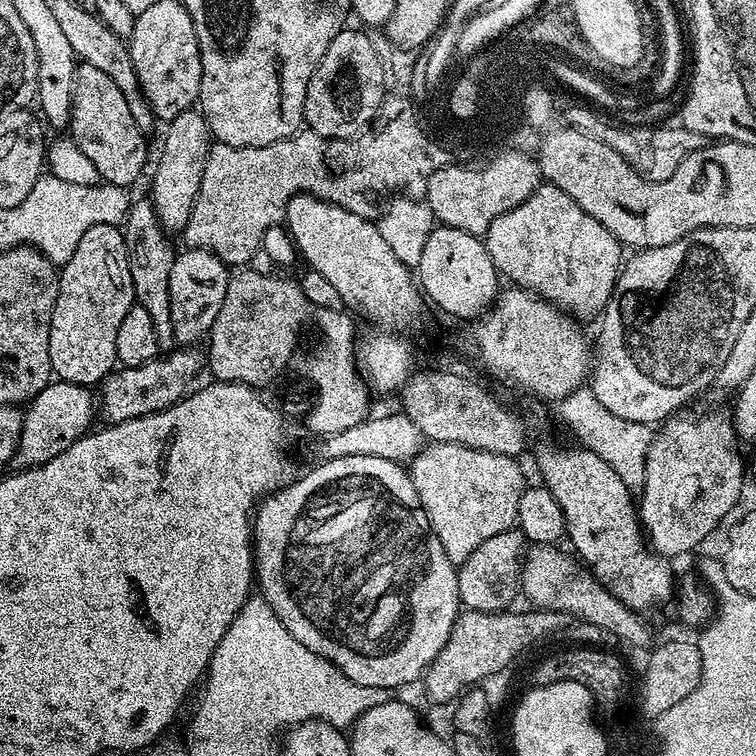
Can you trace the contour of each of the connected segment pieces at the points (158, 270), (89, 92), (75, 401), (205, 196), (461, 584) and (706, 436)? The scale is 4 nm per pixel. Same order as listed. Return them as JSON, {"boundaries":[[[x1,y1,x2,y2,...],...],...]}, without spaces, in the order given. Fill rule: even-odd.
{"boundaries":[[[138,199,131,205,122,231,130,258,130,278,134,282,136,303,150,313,154,321,154,334,158,337,161,353,170,352,176,346,173,338,174,322,170,322,170,266,176,260,177,249,172,248,169,233,160,224,151,199]],[[85,63,77,67,74,78,70,136,82,154,94,162,103,183,128,188,143,174,144,163,148,160,145,129,134,122,134,114,130,114,130,106,113,80,106,78,102,70]],[[59,378,53,379,23,409,22,434,16,447,14,464,17,469,37,468,50,458,58,458,66,446,78,442,93,427,92,415,98,412,98,400,87,384,75,384]],[[388,98,385,99,382,108,383,111,370,125,372,136,361,134,353,136,351,140,331,140,311,130,300,130,294,136,270,142,270,146,243,148,213,143,206,170,202,170,202,186,198,186,194,210,182,229,182,237,184,236,185,240,183,243,189,248,213,252,223,264,244,266,251,261,255,252,261,251,263,244,260,243,263,242,264,235,275,224,285,223,288,203,295,196,317,196,320,200,330,202,334,206,342,206,342,210,350,210,350,214,358,214,367,220,372,220,377,215,376,203,393,194,413,198,427,197,430,174,439,169,438,166,445,160,445,155,420,135,419,128,413,123,408,103,400,103,400,99,397,98]],[[513,526,494,538,486,538,466,562,456,569,461,605,470,612,502,612,520,592,520,566,526,551,526,541,519,528]],[[727,411,704,412,701,416,669,416,655,429,652,444,645,455,645,488,638,496,640,522,651,547,665,558,699,549,710,530,737,507,744,492,744,460,736,449,738,437],[672,531,680,540,672,540]]]}

